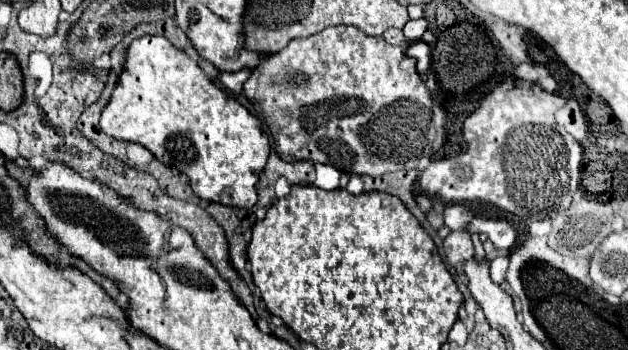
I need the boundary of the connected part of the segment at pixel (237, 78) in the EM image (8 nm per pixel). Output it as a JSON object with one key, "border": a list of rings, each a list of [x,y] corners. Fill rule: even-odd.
{"border":[[[245,69],[245,71],[237,71],[237,73],[221,73],[221,83],[233,91],[233,93],[241,93],[243,91],[243,83],[245,79],[249,79],[251,75],[251,69]]]}

